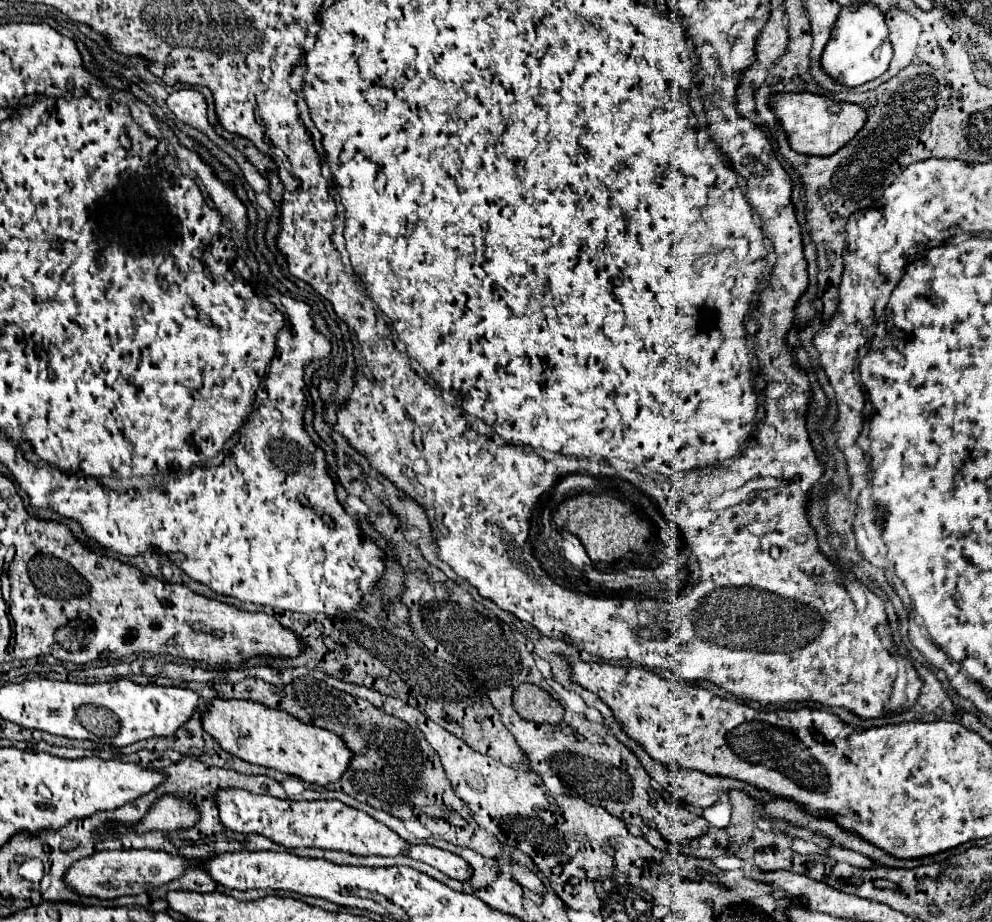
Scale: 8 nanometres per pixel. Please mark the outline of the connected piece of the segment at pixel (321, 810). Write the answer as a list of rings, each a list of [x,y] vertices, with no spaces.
[[[216,790],[214,802],[220,812],[222,826],[240,832],[250,834],[258,832],[266,838],[280,842],[286,848],[328,848],[328,850],[342,850],[348,854],[358,856],[400,856],[402,850],[408,846],[406,840],[402,840],[396,832],[392,832],[388,826],[382,826],[368,814],[350,808],[338,800],[310,800],[310,802],[292,802],[292,800],[280,800],[274,796],[256,796],[248,790]]]

